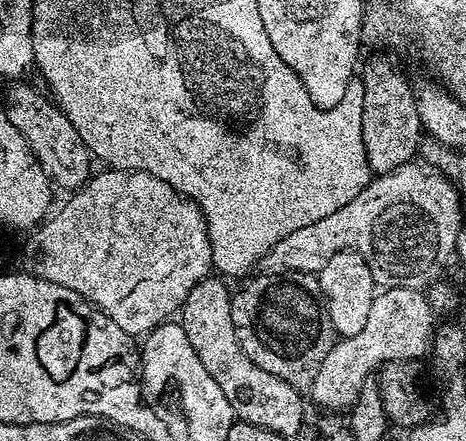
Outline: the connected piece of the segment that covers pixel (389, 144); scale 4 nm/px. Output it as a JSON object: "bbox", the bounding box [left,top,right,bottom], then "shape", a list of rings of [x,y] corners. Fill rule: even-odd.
{"bbox":[359,52,423,176],"shape":[[[381,52],[366,60],[364,57],[359,68],[359,79],[363,86],[363,150],[367,154],[370,173],[382,176],[410,163],[418,155],[423,143],[423,129],[417,109],[417,93],[411,80],[409,84],[408,78],[397,69],[396,62]]]}

